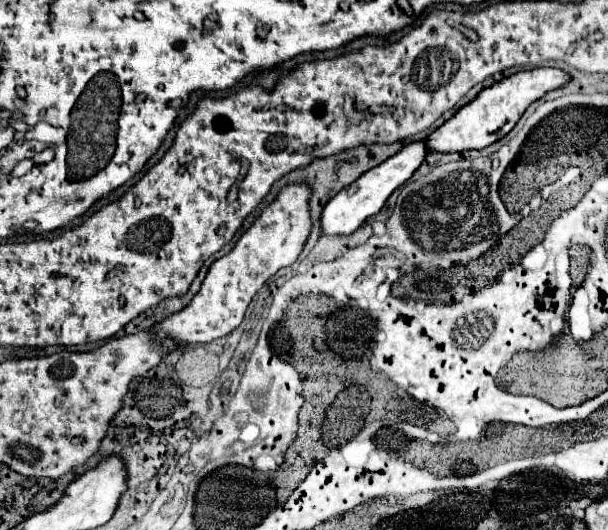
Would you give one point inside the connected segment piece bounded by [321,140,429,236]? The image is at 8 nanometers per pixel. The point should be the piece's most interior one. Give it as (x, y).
(350, 209)

